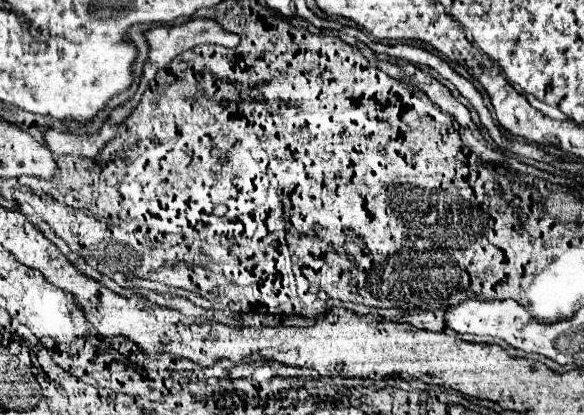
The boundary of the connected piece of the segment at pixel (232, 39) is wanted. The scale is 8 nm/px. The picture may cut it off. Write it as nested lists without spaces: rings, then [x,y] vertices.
[[[194,18],[194,20],[188,20],[186,24],[180,24],[180,26],[158,26],[158,28],[152,28],[146,32],[146,38],[150,42],[150,58],[146,60],[146,66],[144,66],[144,74],[140,78],[140,86],[138,86],[138,96],[144,94],[144,90],[148,88],[148,82],[156,76],[156,72],[160,68],[164,68],[170,60],[176,58],[176,54],[182,54],[198,44],[220,44],[220,46],[238,46],[240,44],[240,36],[234,34],[234,32],[228,32],[224,30],[216,20],[210,20],[210,18]]]

